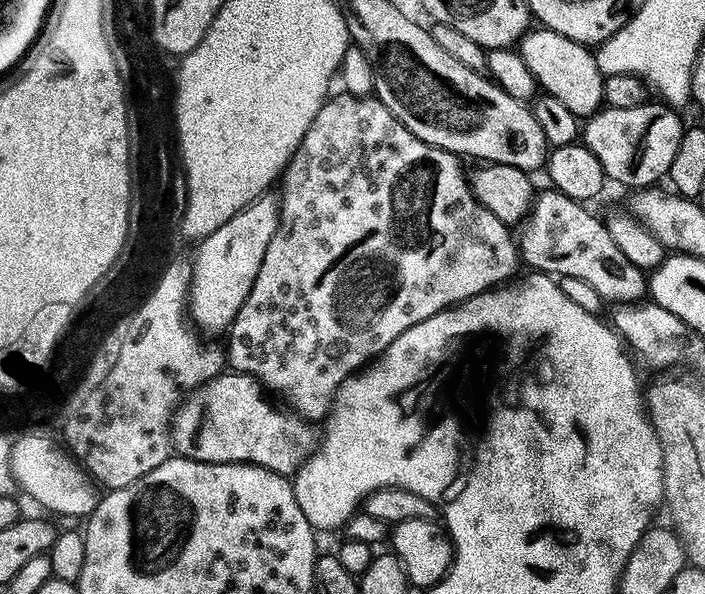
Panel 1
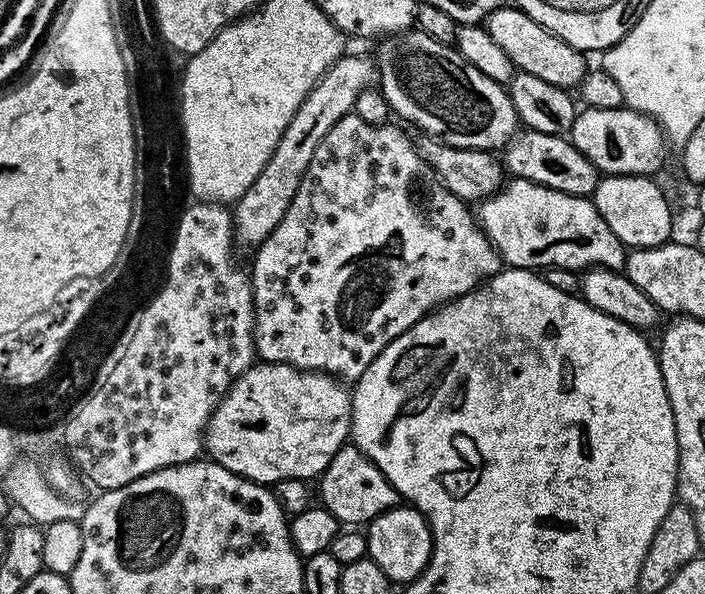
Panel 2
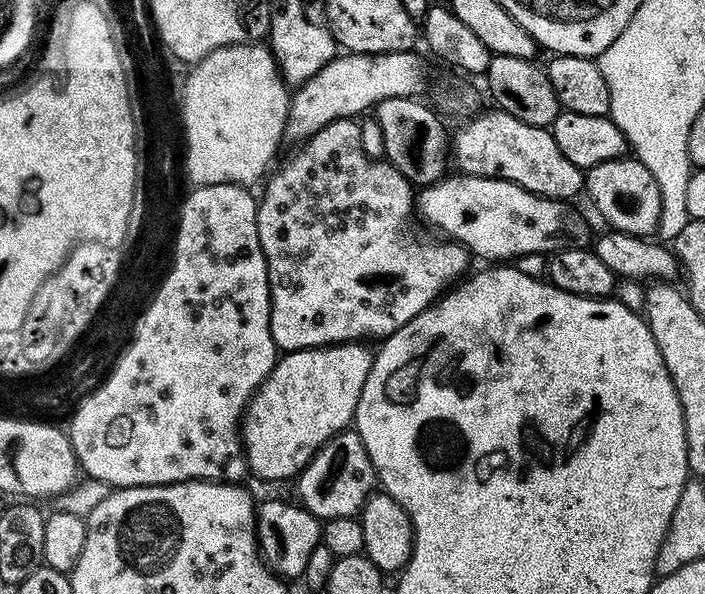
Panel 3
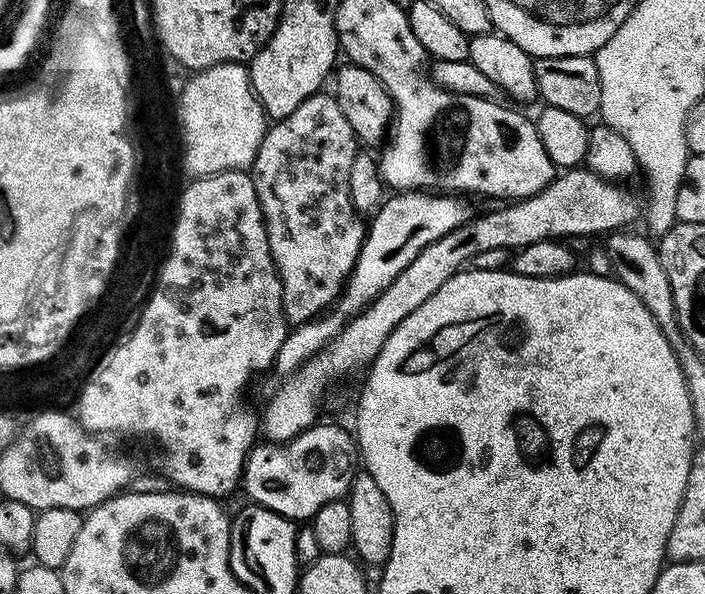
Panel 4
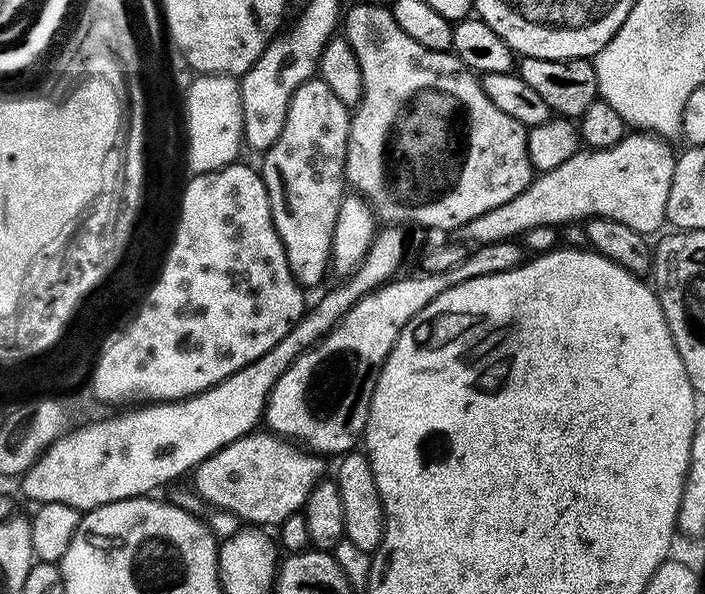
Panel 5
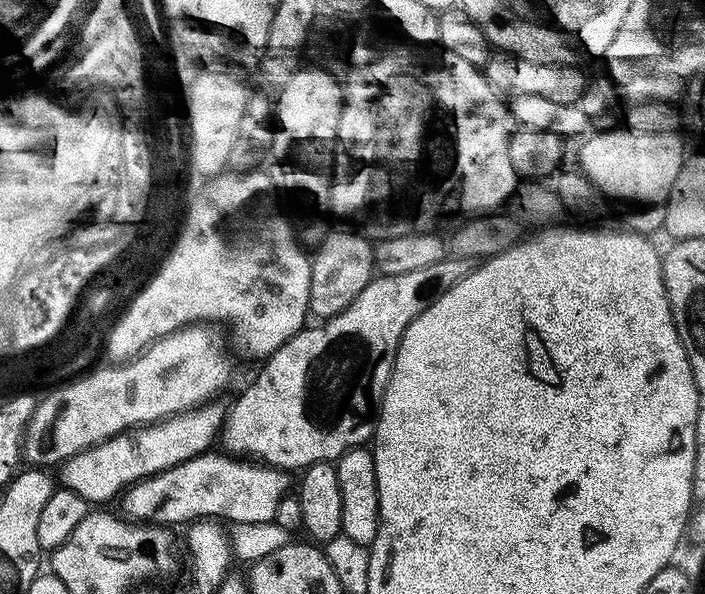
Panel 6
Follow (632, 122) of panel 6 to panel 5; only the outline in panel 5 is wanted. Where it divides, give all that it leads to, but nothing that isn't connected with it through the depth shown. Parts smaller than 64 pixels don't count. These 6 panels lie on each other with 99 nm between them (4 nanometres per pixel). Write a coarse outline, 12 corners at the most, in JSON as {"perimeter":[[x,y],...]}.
{"perimeter":[[639,130],[577,150],[462,232],[597,216],[659,233],[677,153]]}

